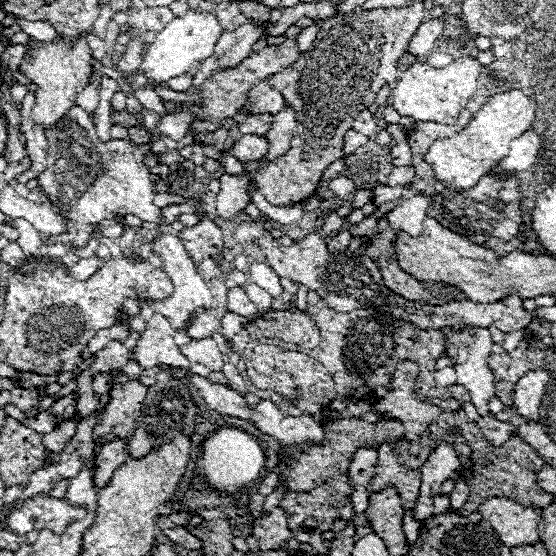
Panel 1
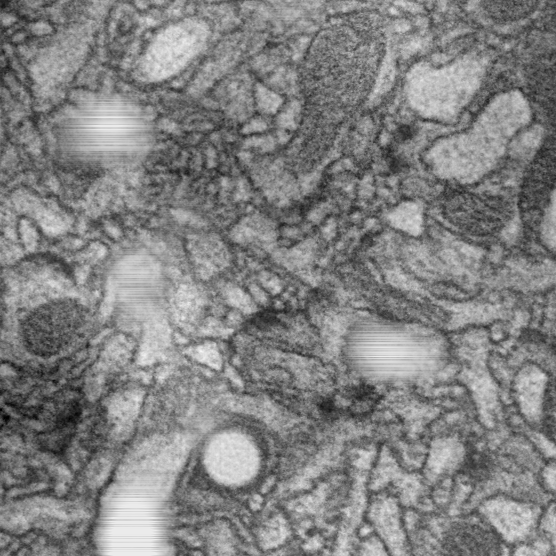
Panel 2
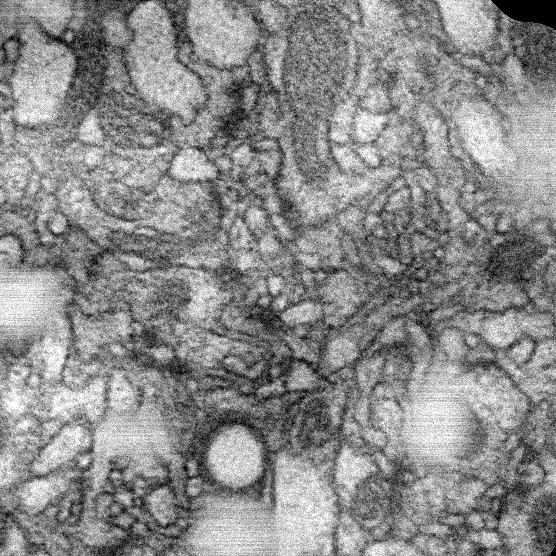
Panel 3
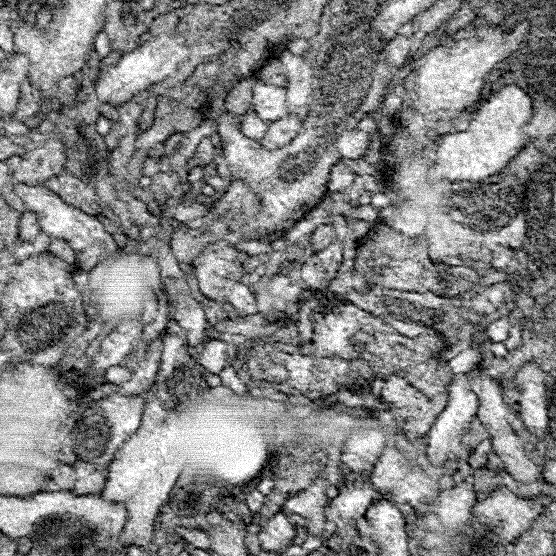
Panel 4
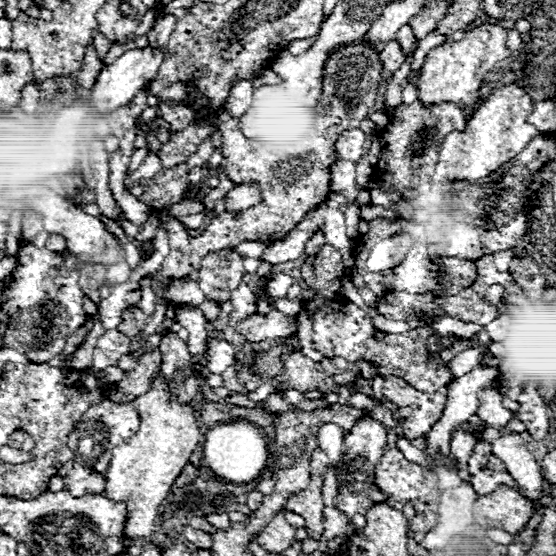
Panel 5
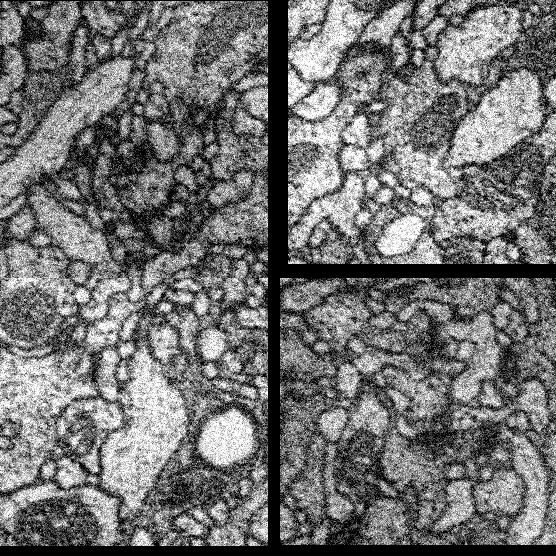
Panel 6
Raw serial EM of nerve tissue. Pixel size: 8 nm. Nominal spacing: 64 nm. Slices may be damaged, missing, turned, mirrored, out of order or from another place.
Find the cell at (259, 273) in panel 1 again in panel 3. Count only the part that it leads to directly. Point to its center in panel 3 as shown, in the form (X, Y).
(276, 286)

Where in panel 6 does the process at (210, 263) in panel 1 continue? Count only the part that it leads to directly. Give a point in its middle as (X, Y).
(235, 291)

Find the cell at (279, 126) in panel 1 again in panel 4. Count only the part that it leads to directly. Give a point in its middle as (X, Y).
(300, 72)

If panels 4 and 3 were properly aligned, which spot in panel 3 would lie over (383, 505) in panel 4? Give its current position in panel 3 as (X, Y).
(79, 431)

